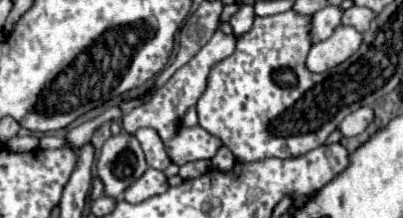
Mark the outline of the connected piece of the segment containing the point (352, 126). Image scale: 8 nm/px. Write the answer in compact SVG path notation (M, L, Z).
M361 106L359 110L355 110L353 114L349 114L349 116L339 124L339 130L343 132L345 138L357 136L357 134L361 134L361 132L373 122L373 118L375 118L373 108L371 108L371 106Z

